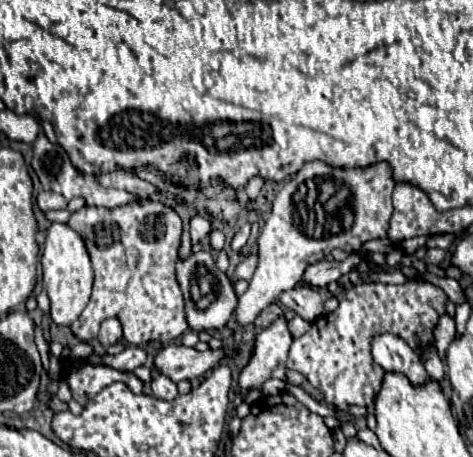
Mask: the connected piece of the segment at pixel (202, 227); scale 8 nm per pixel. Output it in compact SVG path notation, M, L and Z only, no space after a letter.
M194 214L192 220L190 220L190 234L192 234L192 244L198 246L208 234L212 232L212 226L210 226L210 220L200 216L200 214Z

